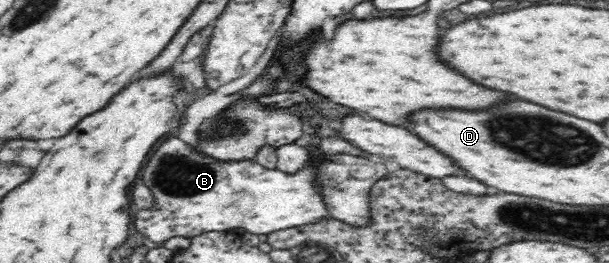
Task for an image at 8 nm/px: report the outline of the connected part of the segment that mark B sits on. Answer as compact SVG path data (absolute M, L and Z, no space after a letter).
M167 138L161 144L155 144L149 156L151 158L147 158L141 168L141 182L151 191L153 202L149 208L139 208L134 224L143 238L148 238L155 244L163 244L173 236L192 239L204 232L237 232L237 228L251 234L268 235L285 228L311 224L323 216L328 216L323 198L313 183L310 163L295 174L287 174L277 168L265 168L253 160L217 160L201 154L198 147L189 146L179 138Z

